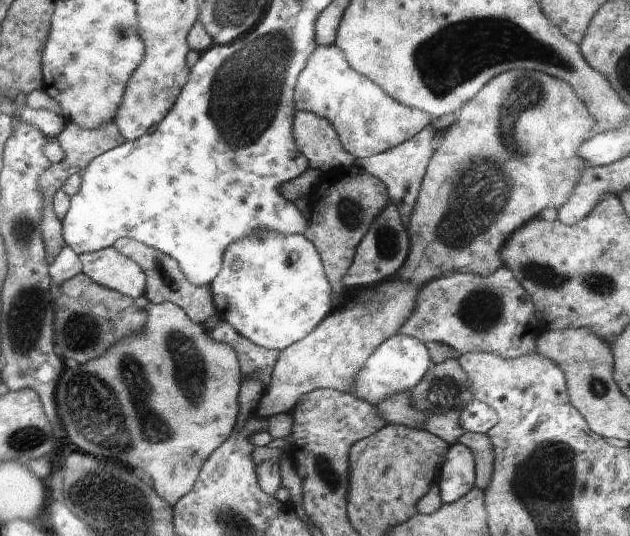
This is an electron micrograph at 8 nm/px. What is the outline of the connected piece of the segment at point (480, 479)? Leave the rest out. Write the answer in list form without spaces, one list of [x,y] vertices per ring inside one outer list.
[[[466,431],[460,439],[469,446],[474,458],[474,486],[485,490],[493,476],[493,446],[486,434],[477,434]]]

